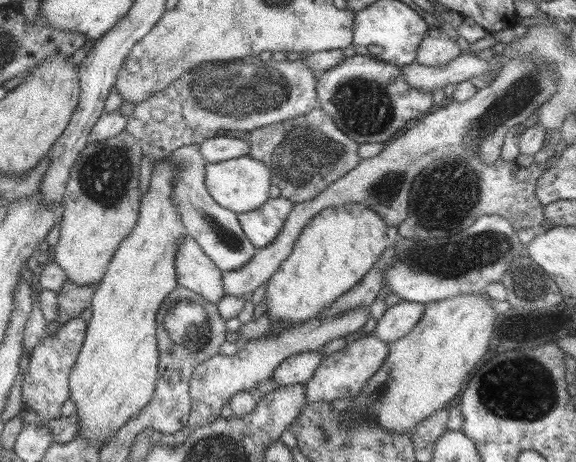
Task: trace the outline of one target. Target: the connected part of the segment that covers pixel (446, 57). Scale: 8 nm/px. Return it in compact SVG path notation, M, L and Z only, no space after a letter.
M442 34L439 37L425 35L417 46L413 62L425 67L445 65L461 51L455 42Z

